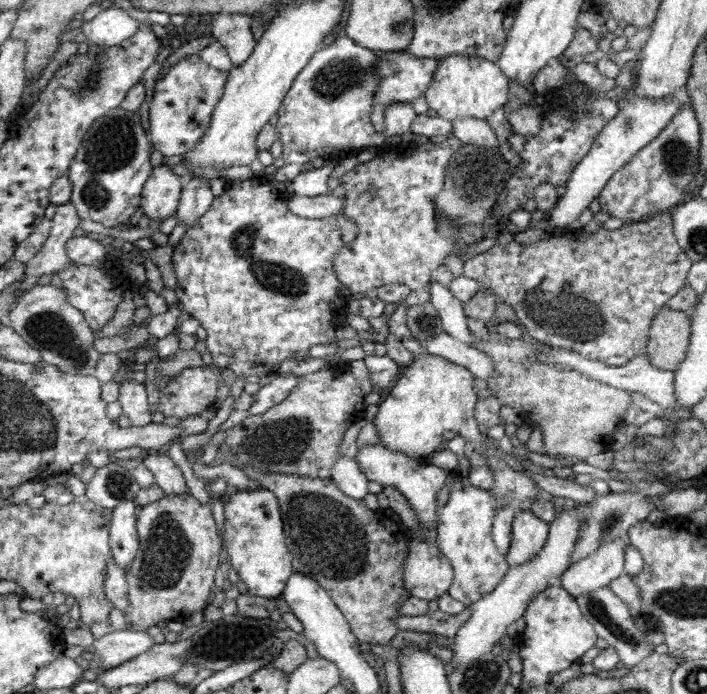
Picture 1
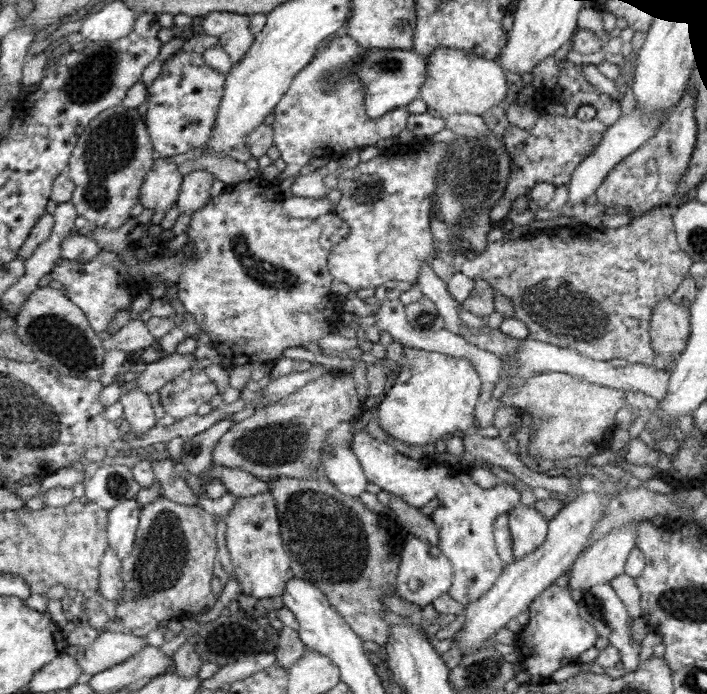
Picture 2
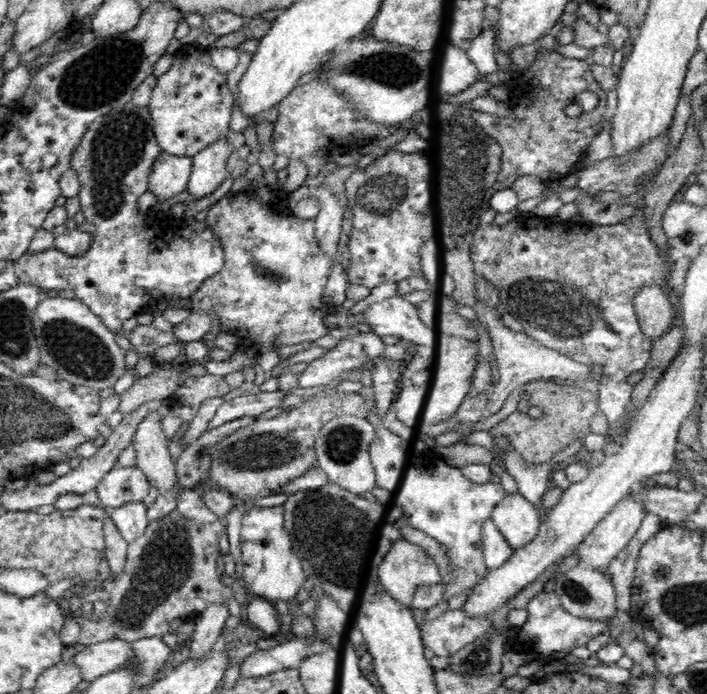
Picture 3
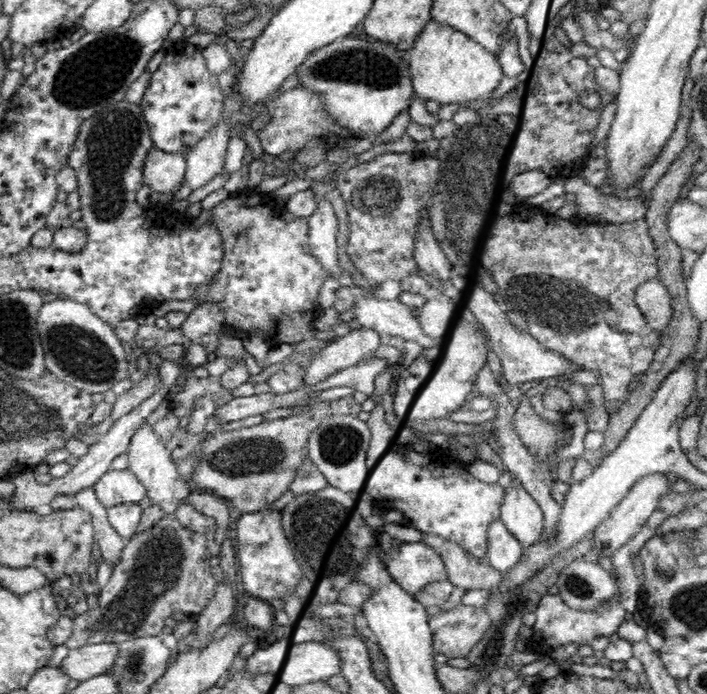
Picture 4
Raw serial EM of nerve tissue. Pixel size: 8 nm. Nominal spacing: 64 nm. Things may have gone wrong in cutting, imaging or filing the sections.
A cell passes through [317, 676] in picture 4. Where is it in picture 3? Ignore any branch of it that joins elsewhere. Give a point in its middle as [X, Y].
[326, 674]

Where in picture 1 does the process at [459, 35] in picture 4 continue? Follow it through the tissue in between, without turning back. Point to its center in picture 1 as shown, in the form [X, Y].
[465, 86]

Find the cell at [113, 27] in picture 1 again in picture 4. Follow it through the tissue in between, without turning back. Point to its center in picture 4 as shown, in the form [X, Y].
[109, 12]

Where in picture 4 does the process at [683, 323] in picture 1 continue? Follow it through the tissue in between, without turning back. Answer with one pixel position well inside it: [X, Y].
[654, 299]

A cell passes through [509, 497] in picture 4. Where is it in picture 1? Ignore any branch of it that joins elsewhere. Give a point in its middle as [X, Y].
[530, 534]

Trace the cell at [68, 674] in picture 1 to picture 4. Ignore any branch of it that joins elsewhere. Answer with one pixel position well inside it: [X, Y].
[49, 683]

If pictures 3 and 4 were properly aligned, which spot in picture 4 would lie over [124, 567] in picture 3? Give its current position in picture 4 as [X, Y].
[119, 567]

